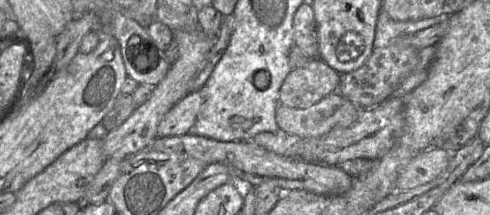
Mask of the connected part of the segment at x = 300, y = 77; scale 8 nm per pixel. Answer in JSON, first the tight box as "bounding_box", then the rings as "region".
{"bounding_box":[279,58,340,109],"region":[[[312,58],[302,67],[293,68],[284,79],[279,102],[287,107],[304,109],[312,106],[327,95],[338,90],[340,74],[320,58]]]}

